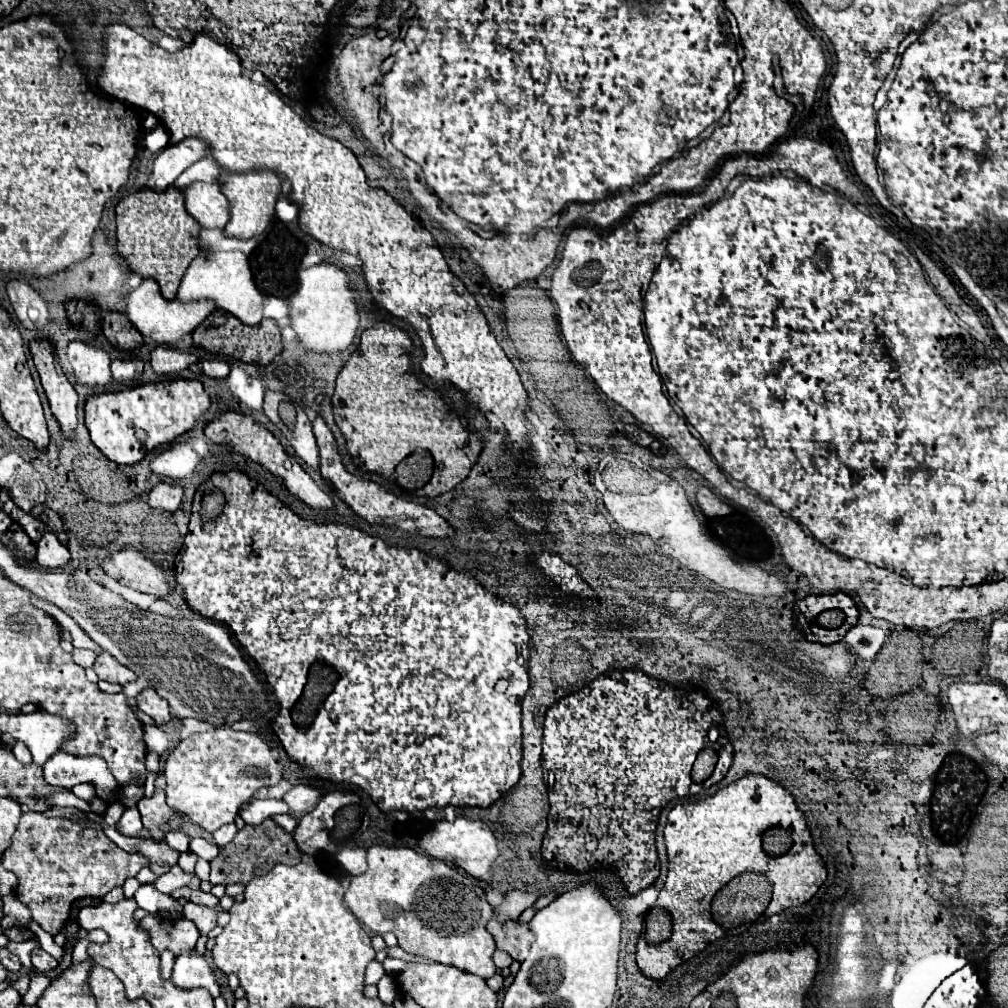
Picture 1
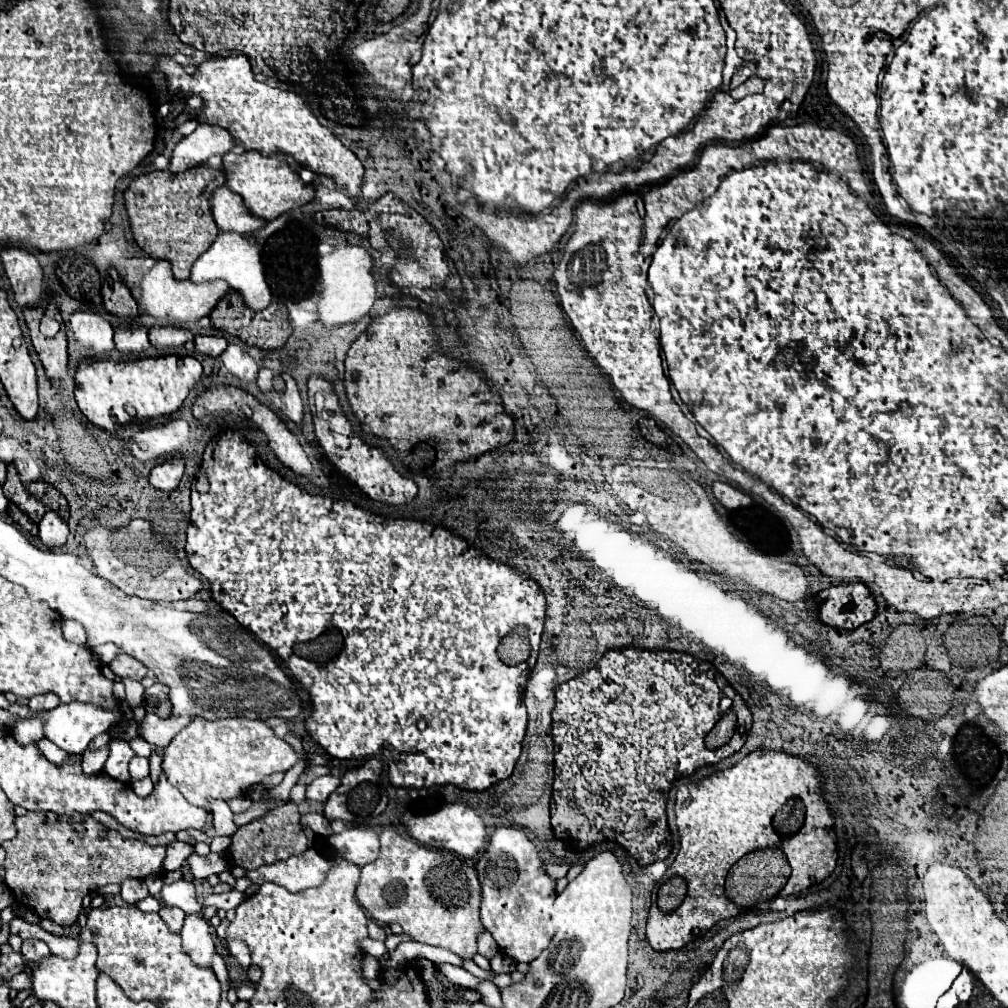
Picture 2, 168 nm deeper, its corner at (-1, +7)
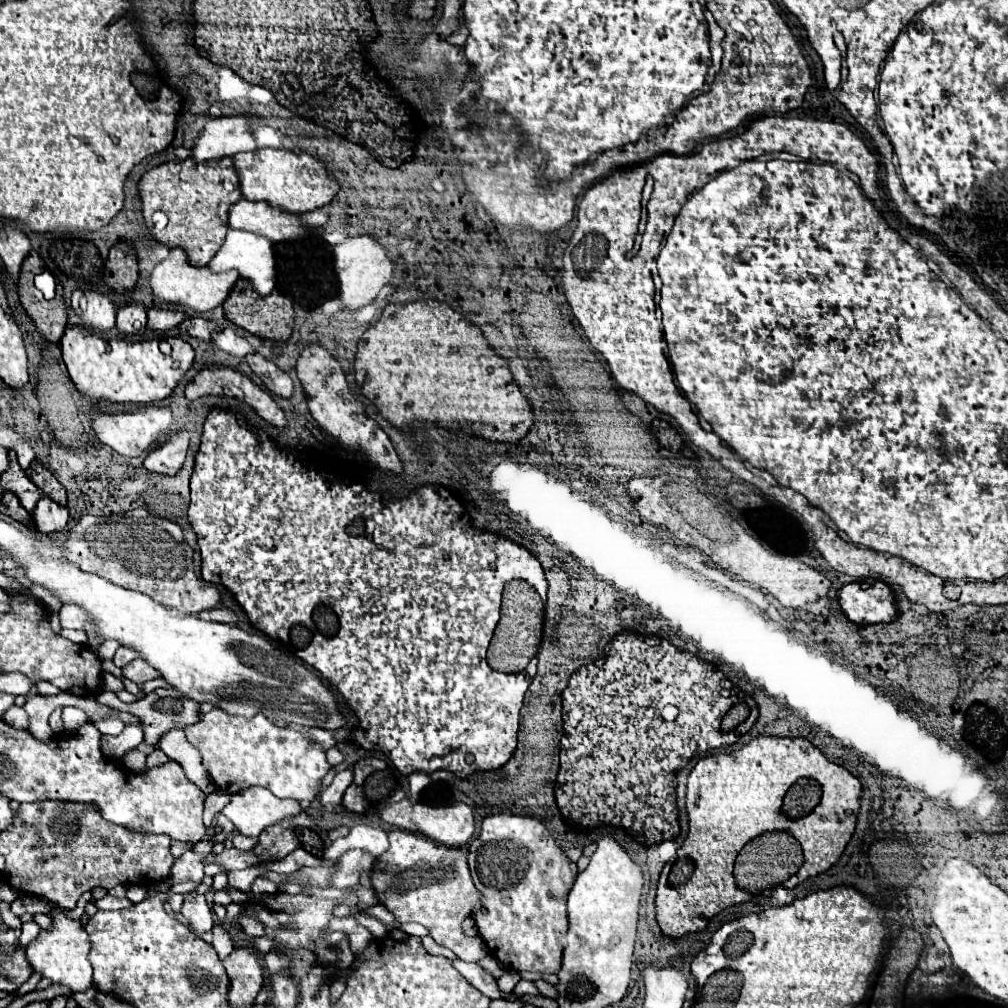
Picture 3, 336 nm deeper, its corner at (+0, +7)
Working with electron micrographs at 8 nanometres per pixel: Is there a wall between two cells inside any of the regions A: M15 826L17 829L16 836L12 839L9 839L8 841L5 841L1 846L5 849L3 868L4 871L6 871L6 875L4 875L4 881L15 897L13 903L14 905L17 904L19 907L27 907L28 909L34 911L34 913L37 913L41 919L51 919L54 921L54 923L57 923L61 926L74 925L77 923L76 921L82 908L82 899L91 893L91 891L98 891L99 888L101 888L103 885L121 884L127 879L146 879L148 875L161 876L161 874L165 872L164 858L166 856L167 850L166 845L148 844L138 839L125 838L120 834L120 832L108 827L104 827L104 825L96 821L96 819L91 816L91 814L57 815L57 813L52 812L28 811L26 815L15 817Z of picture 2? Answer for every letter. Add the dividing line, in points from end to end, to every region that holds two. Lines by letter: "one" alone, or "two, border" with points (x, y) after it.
A: one

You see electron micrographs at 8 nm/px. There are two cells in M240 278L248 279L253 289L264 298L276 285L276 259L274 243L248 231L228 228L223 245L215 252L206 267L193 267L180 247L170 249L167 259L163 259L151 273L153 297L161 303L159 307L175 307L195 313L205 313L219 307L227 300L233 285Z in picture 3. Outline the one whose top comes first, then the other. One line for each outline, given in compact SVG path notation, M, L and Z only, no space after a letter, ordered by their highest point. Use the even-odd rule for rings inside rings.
M228 228L223 245L215 252L206 267L213 273L238 271L240 278L248 279L262 298L272 293L276 285L274 243L266 237L248 231Z
M174 247L170 249L167 259L163 259L154 267L149 283L153 289L153 297L161 303L159 307L175 307L180 310L205 313L223 304L239 279L240 275L235 270L213 273L207 267L193 267L188 263L185 251L180 247Z

